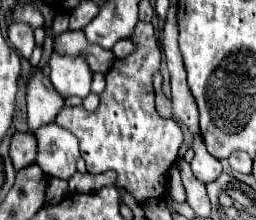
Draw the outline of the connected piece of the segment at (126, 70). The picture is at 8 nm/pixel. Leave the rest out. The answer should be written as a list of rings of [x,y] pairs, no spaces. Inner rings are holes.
[[[137,21],[129,39],[135,49],[125,59],[115,59],[105,73],[105,89],[101,93],[99,107],[89,113],[83,107],[71,107],[57,115],[55,123],[69,129],[81,147],[87,171],[97,175],[105,171],[117,173],[117,185],[129,189],[139,203],[149,199],[163,199],[167,193],[167,171],[179,155],[183,143],[181,127],[175,119],[163,119],[155,111],[153,75],[159,71],[161,51],[157,47],[155,29],[151,23]]]

